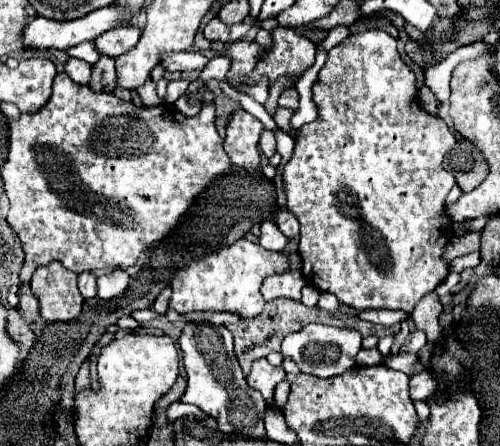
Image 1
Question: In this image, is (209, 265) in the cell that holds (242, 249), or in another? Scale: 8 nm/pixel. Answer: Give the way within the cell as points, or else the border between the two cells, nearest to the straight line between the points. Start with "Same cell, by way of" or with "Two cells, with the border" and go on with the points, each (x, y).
Same cell, by way of (222, 256)

